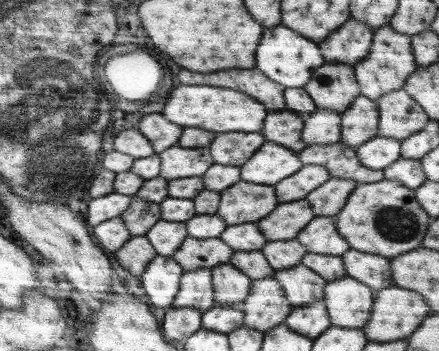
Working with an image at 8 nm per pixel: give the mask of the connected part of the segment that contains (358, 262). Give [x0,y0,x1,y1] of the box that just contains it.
[342,249,396,292]

